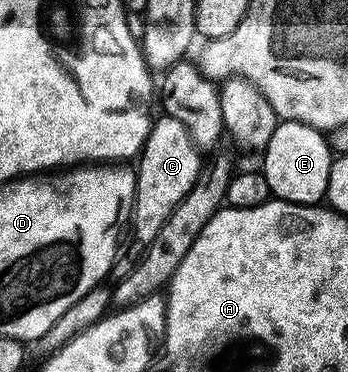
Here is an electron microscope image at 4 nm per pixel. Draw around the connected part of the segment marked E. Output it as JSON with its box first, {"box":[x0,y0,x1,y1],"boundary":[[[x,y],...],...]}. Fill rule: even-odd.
{"box":[260,121,332,205],"boundary":[[[282,121],[261,154],[260,172],[268,179],[271,194],[279,201],[316,205],[326,196],[332,145],[319,130],[299,121]]]}

